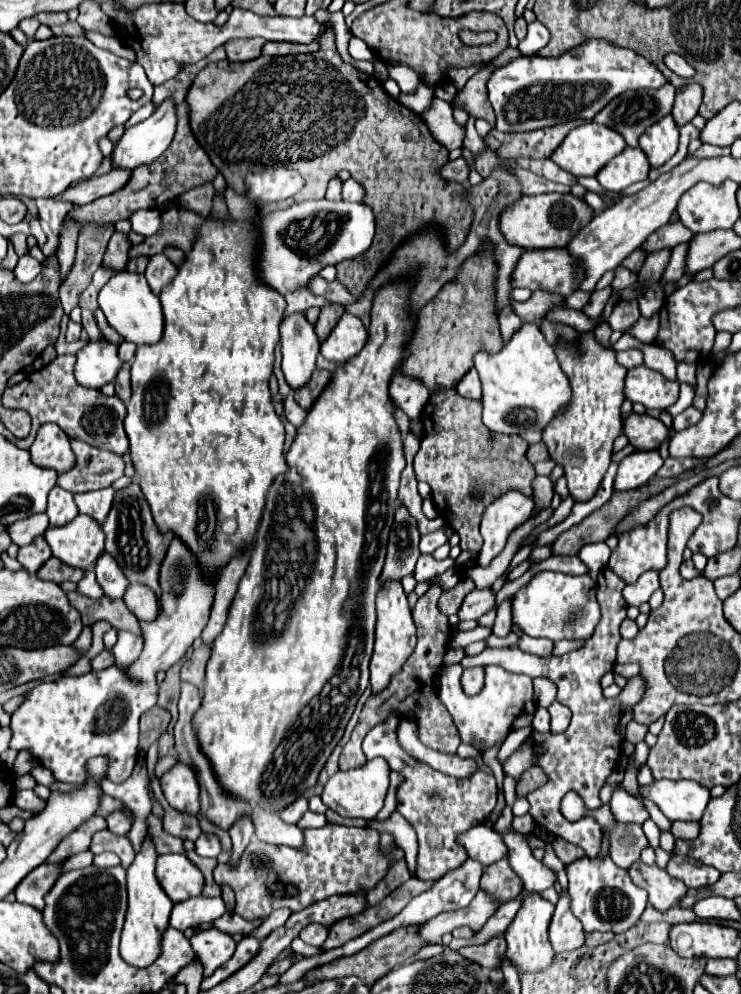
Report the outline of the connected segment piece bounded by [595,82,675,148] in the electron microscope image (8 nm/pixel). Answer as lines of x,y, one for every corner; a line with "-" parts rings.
669,82
657,90
653,90
653,88
627,90
627,92
623,92
623,96
617,96
615,100
611,100
611,104
607,104
607,108
603,108
603,112
599,112
599,116
595,116
595,122
617,130
627,140
627,146
635,148
639,144
639,136
649,126
653,126
655,122
659,122
661,118
671,114
673,100
675,100
675,88

